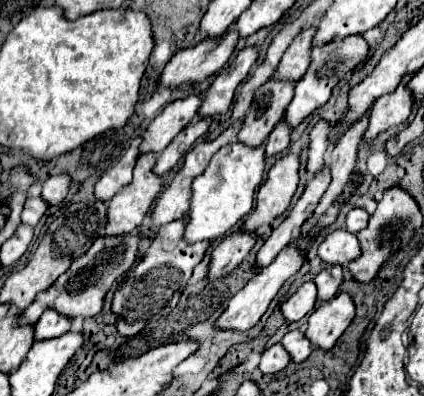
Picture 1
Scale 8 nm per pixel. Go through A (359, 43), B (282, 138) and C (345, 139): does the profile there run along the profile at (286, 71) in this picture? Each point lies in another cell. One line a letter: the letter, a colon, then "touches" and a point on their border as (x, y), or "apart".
A: touches (307, 66)
B: apart
C: apart

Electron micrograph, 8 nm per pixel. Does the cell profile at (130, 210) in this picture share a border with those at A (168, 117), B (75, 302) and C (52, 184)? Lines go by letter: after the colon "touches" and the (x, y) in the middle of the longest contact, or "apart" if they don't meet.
A: touches (148, 153)
B: touches (118, 235)
C: apart

